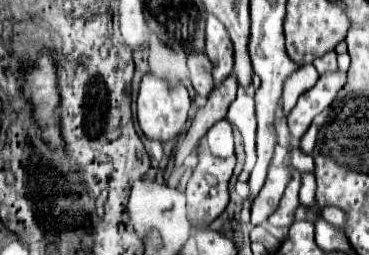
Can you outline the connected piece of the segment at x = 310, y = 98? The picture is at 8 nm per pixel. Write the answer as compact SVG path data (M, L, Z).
M341 71L329 73L319 77L319 81L299 97L297 105L287 115L287 123L293 139L301 139L301 135L309 129L313 117L331 105L343 83L345 83L345 73Z

